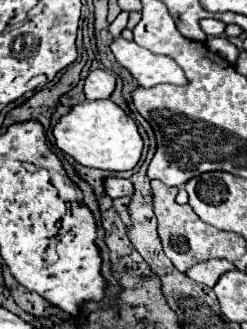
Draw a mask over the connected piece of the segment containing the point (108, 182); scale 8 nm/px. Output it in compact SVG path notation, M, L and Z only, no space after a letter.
M105 179L105 191L111 199L119 199L119 197L131 197L133 195L133 183L129 179Z

